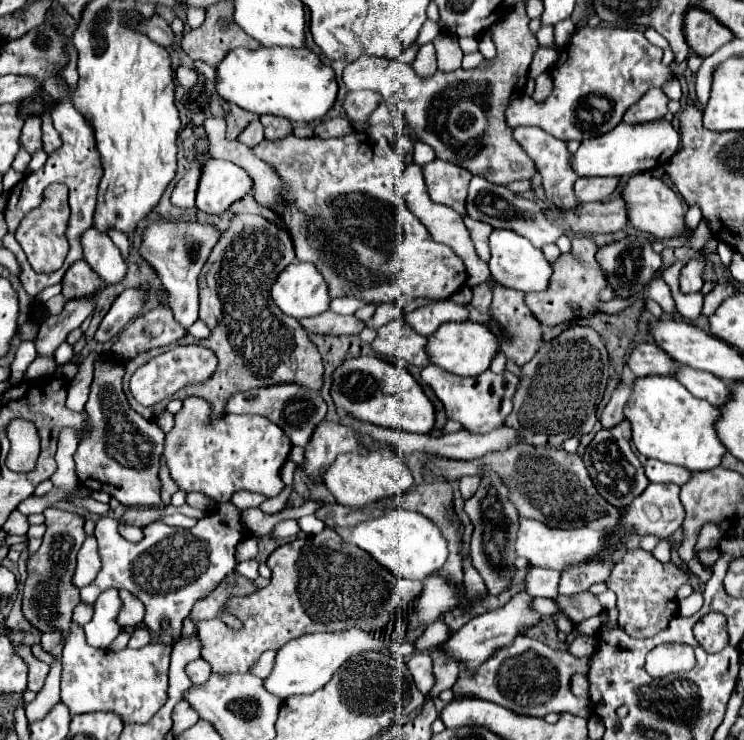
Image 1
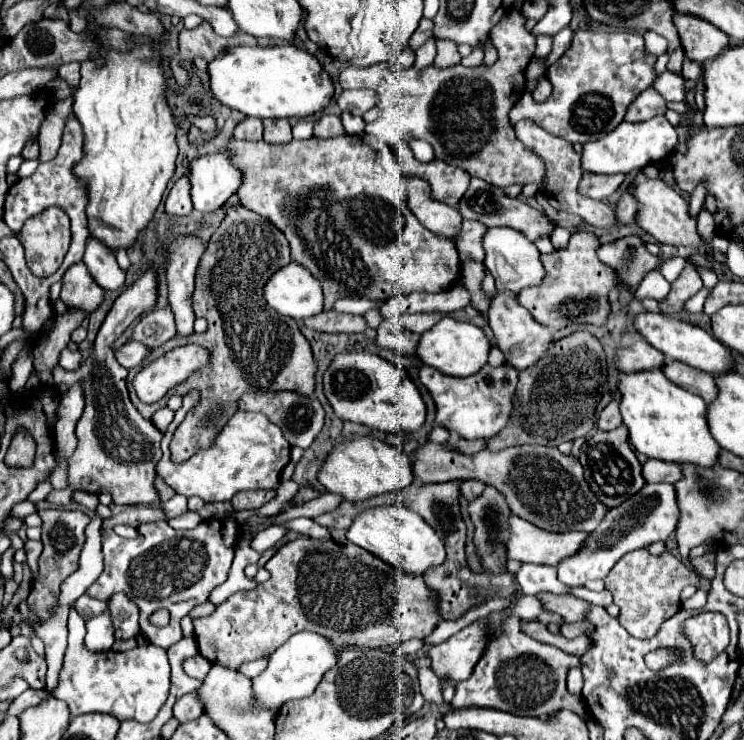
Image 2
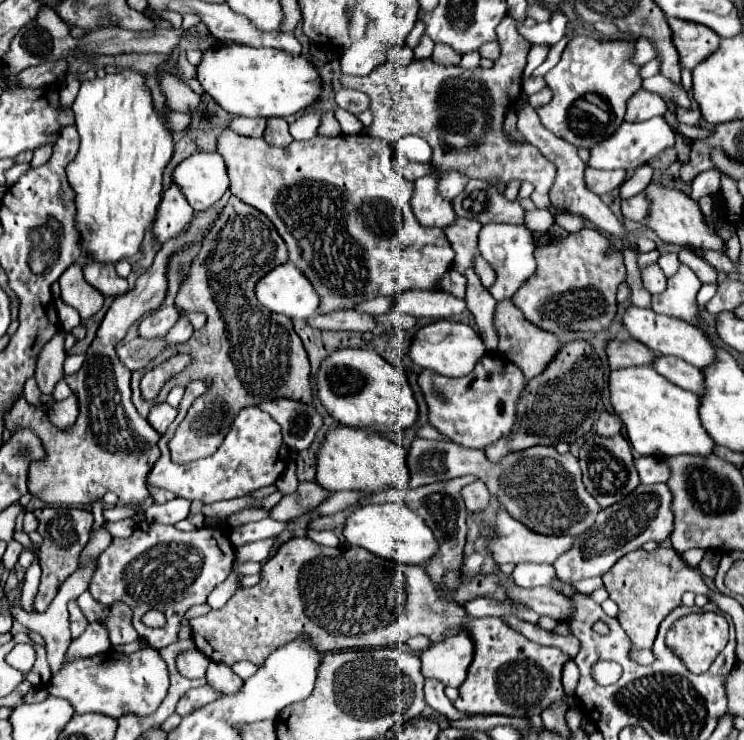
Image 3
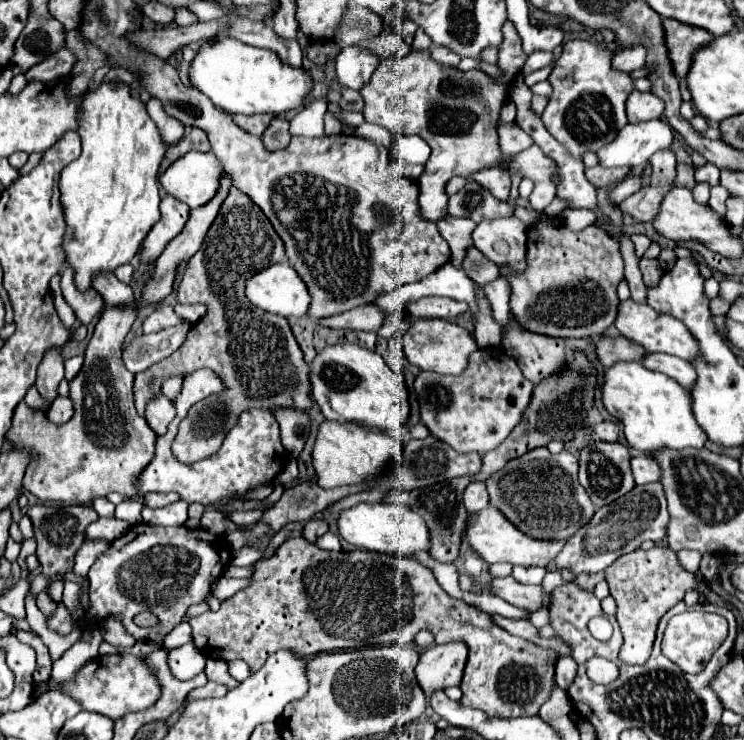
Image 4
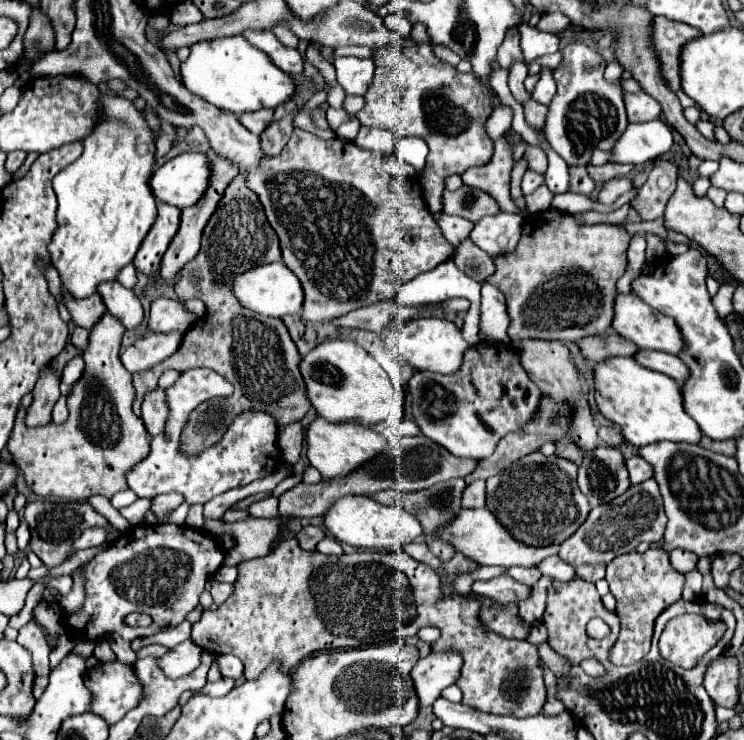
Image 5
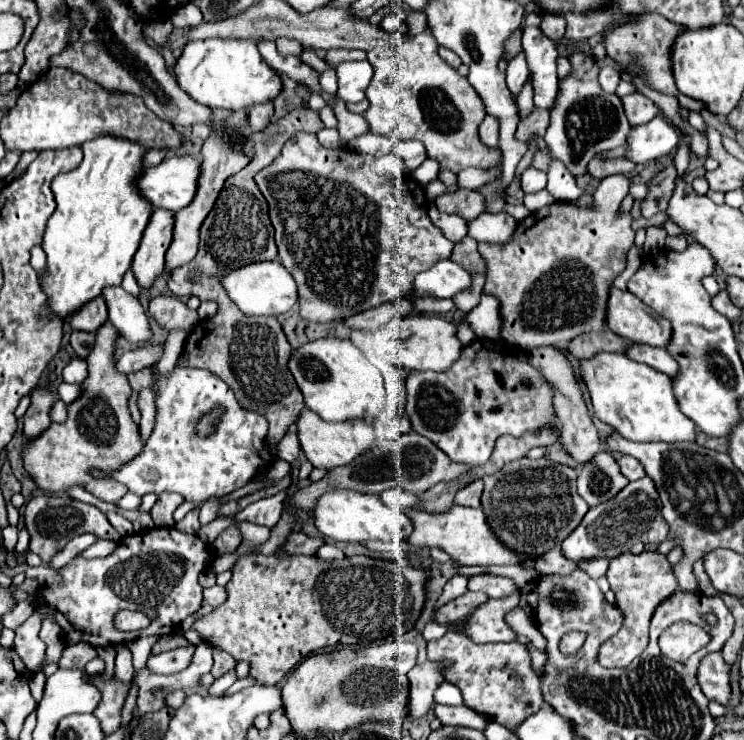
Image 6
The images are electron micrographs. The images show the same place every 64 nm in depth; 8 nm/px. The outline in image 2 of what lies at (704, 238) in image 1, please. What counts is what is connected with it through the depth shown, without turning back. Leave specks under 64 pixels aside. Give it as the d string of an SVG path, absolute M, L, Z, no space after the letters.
M702 208L702 212L698 214L697 230L700 230L700 234L702 234L702 238L706 238L706 242L711 241L716 235L714 216L710 216L710 212L706 212L706 208Z

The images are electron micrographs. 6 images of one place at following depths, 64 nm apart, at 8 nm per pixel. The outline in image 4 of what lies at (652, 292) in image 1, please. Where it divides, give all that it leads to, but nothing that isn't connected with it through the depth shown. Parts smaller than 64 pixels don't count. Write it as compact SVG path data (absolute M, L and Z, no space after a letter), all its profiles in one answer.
M642 258L640 260L640 272L642 272L642 276L644 276L644 282L656 282L660 276L662 276L662 268L660 268L660 264L658 264L658 260L646 260L646 258Z

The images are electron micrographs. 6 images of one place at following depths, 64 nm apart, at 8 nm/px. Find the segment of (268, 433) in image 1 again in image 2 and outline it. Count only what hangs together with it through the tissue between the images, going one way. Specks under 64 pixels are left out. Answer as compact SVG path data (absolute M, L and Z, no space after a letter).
M188 392L184 396L182 408L176 412L172 424L164 432L162 438L162 460L156 466L156 474L176 492L186 498L198 496L204 502L222 502L232 500L234 494L244 490L270 490L278 488L280 474L284 466L290 462L290 444L282 436L282 430L276 424L270 424L268 416L262 416L260 412L242 412L238 410L228 424L222 428L220 436L216 438L214 446L208 450L202 450L200 454L194 454L190 460L182 464L174 464L170 460L168 444L174 436L174 430L180 426L188 410L198 402L198 392Z

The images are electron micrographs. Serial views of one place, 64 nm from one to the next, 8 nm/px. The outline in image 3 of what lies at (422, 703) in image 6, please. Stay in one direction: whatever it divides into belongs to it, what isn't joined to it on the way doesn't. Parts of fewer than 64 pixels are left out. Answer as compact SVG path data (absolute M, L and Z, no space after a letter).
M466 632L432 644L422 652L422 676L434 678L444 686L460 686L472 662L474 644Z

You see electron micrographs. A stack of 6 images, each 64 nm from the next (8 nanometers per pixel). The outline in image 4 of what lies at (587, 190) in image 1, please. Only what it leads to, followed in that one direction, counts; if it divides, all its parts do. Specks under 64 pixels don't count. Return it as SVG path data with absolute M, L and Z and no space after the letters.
M594 166L594 168L586 168L586 178L596 186L596 188L608 188L614 186L616 182L620 182L624 176L628 176L630 168L602 168L602 166Z

